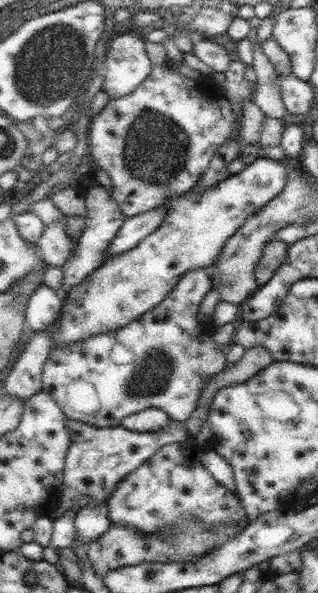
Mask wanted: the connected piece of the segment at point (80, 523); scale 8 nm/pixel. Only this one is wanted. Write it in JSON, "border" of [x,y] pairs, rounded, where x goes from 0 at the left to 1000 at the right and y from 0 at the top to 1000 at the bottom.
{"border":[[[333,847],[252,855],[236,870],[236,901],[264,919],[283,919],[340,895],[349,885]]]}

